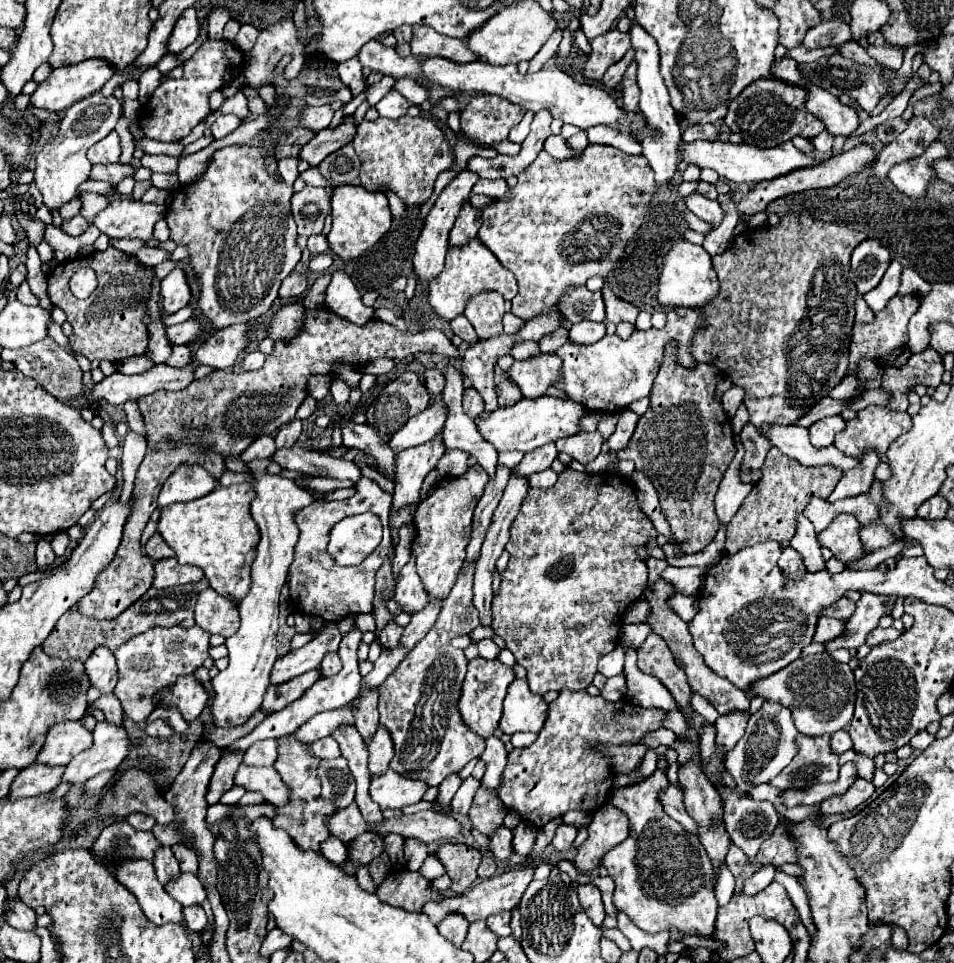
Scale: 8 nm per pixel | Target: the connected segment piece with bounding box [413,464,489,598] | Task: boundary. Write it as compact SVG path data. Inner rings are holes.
M471 466L465 474L455 478L443 478L437 490L419 502L415 510L415 528L417 536L413 542L413 554L417 560L417 574L421 576L425 590L435 598L445 598L461 572L465 560L465 546L469 544L469 530L473 510L484 493L489 480L488 474L481 466Z

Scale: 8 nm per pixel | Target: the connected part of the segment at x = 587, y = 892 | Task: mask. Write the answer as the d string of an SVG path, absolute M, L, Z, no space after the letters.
M583 884L583 886L577 886L577 892L579 892L581 906L587 912L587 916L591 918L591 922L595 926L603 926L605 910L603 910L603 900L601 900L599 888L593 884Z

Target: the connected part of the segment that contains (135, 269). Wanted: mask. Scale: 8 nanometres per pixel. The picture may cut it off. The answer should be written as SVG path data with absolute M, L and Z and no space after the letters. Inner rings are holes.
M109 246L103 252L93 252L93 254L85 256L85 258L71 260L67 264L57 264L55 270L47 276L49 298L51 298L53 306L61 308L67 314L67 322L73 326L73 334L69 336L73 350L83 354L83 356L87 356L89 360L97 358L97 360L109 360L109 362L119 362L119 360L129 358L129 356L143 356L147 352L149 336L147 336L147 326L143 324L143 316L147 312L145 302L147 302L147 296L151 294L153 282L155 282L155 268L153 266L141 266L141 262L137 262L137 256L125 254L125 252L117 250L115 246ZM79 266L93 268L95 274L97 274L97 280L99 280L97 290L85 300L75 298L71 288L69 288L69 280L71 280L71 276L75 274L75 270Z

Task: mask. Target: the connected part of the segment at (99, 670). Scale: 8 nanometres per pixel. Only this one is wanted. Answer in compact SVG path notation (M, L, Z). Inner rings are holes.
M97 648L91 658L85 662L89 682L101 694L111 694L117 684L117 666L115 656L107 648Z

